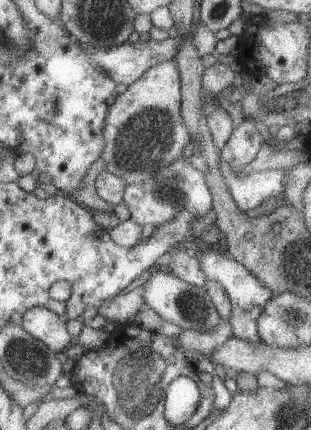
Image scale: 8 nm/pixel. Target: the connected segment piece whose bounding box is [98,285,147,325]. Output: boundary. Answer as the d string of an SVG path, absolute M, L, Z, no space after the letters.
M142 285L131 292L123 292L115 296L113 300L107 300L101 308L98 308L98 312L107 321L127 325L135 323L137 314L145 307L147 307L147 300L145 300L145 286Z

